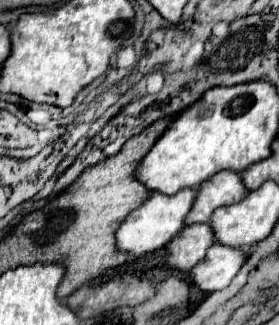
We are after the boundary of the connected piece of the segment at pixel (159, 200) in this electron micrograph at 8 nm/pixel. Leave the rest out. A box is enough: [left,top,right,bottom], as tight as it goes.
[115,189,195,255]

